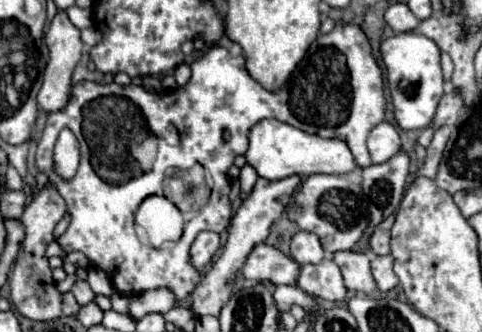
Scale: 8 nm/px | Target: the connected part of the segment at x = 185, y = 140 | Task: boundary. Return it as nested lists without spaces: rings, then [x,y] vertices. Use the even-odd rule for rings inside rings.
[[[343,23],[335,25],[331,33],[319,35],[311,43],[309,61],[303,59],[279,91],[261,87],[247,73],[245,57],[233,57],[221,45],[213,45],[203,57],[193,61],[189,83],[175,91],[153,93],[133,83],[127,87],[115,83],[99,85],[91,81],[77,83],[63,111],[48,115],[39,141],[41,145],[37,147],[37,167],[47,173],[51,185],[55,185],[63,195],[67,201],[67,213],[71,215],[71,223],[67,231],[57,237],[57,243],[65,253],[85,253],[93,265],[101,267],[111,277],[115,289],[123,295],[167,287],[175,299],[187,299],[201,279],[201,273],[189,265],[189,247],[199,231],[223,233],[229,227],[231,185],[227,179],[227,169],[237,157],[235,151],[247,151],[249,129],[257,121],[273,117],[307,133],[337,137],[347,141],[357,165],[367,167],[371,165],[371,157],[365,145],[367,135],[377,123],[383,121],[387,105],[381,75],[383,71],[373,57],[371,43],[363,29],[355,23]],[[141,115],[147,125],[141,125]],[[50,117],[56,117],[57,126],[51,125]],[[65,127],[81,141],[81,165],[77,175],[69,181],[61,179],[53,168],[54,141]],[[223,131],[229,131],[229,135],[235,135],[235,139],[223,139]],[[151,135],[159,139],[157,159],[153,169],[147,167],[149,172],[143,171],[145,175],[139,177],[135,175],[135,171],[139,171],[139,163],[135,163],[135,143],[139,143],[139,139],[151,139]],[[195,165],[203,165],[205,171],[213,177],[213,193],[207,205],[199,211],[197,217],[185,223],[183,237],[171,247],[155,249],[149,245],[139,245],[133,227],[135,209],[145,197],[165,197],[163,181],[169,169],[191,169]],[[109,183],[113,183],[113,195]]]

